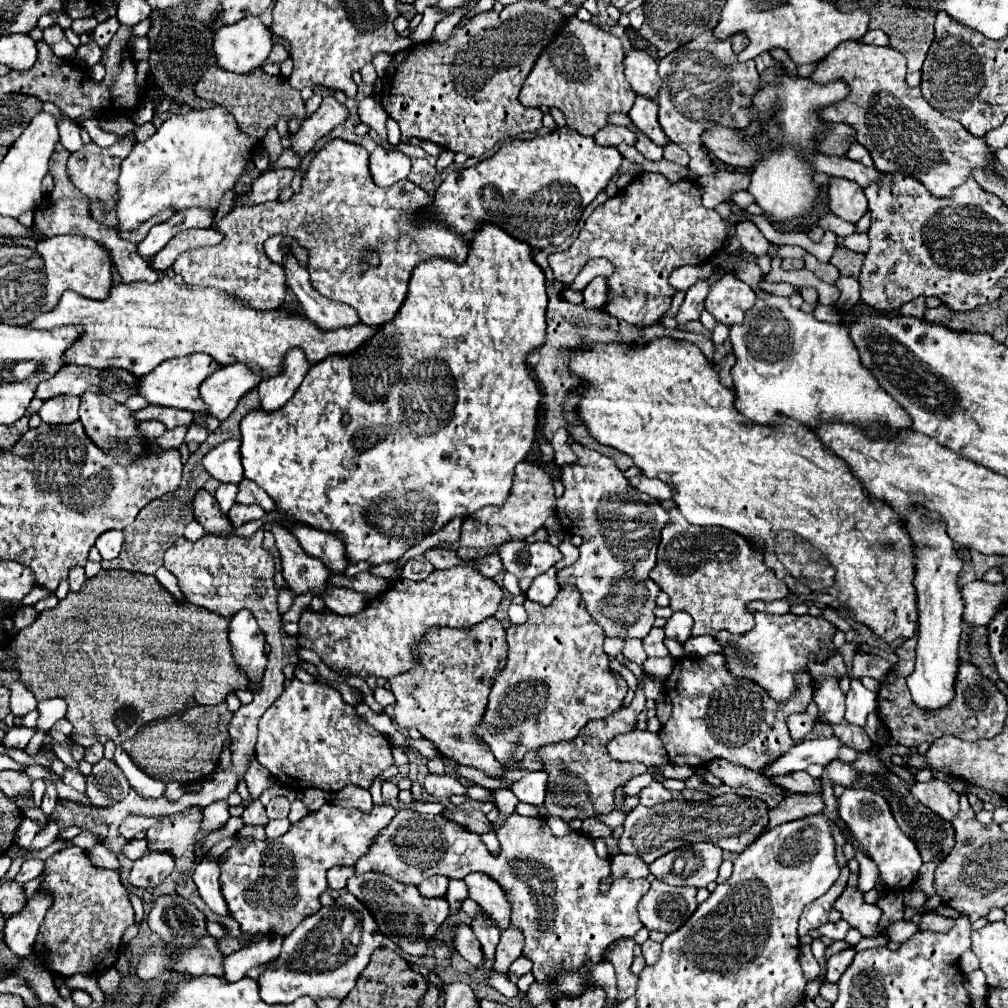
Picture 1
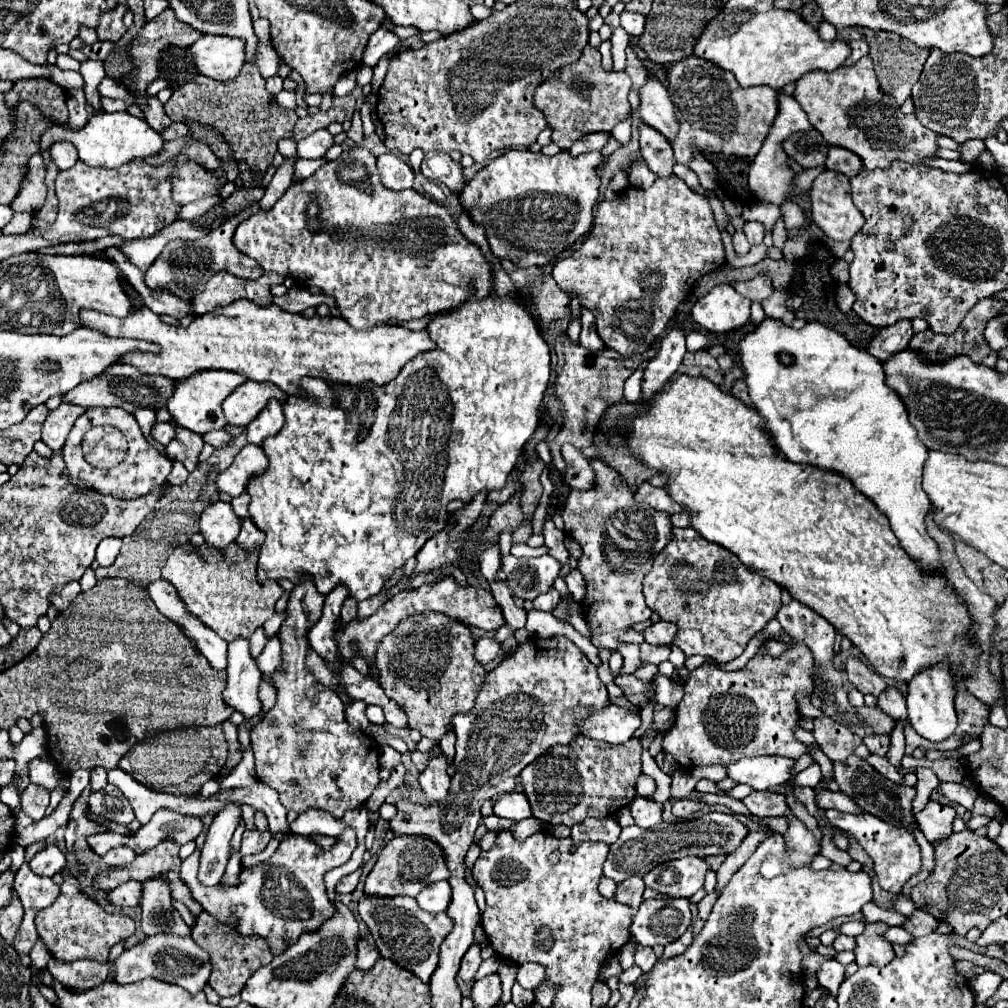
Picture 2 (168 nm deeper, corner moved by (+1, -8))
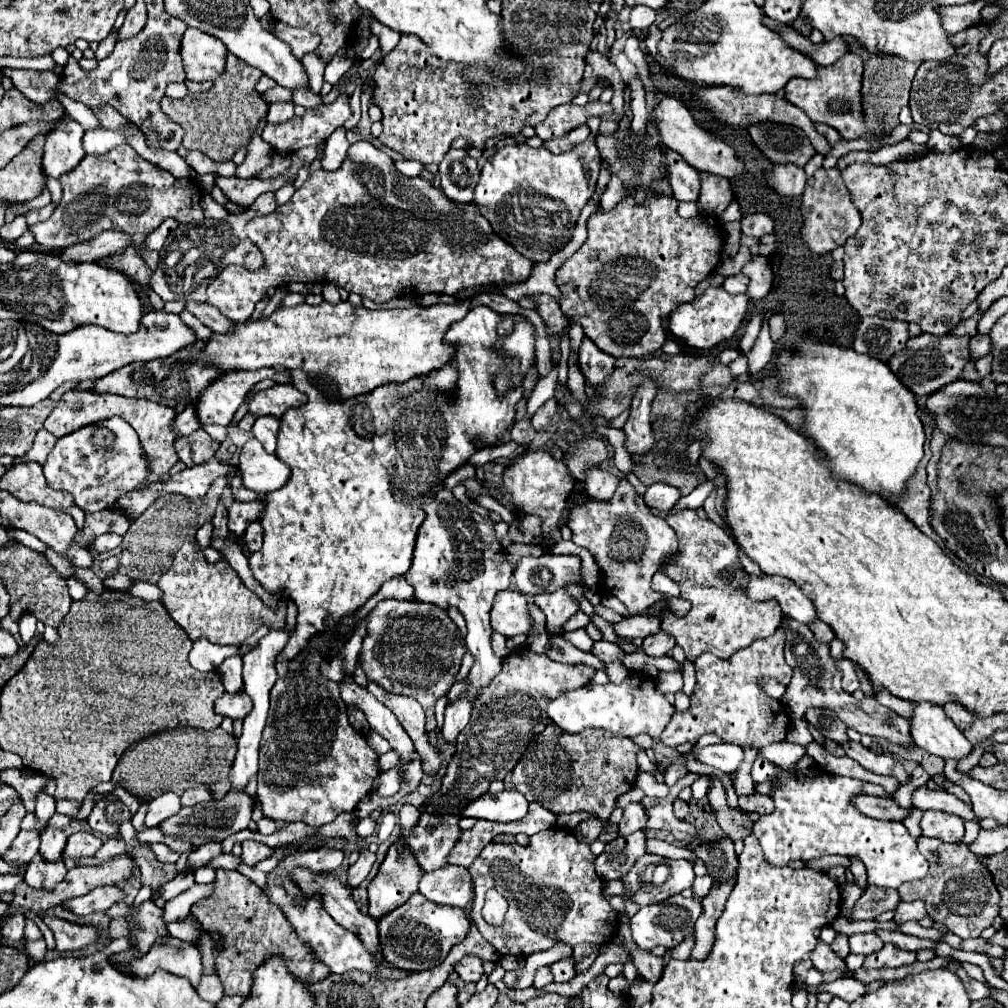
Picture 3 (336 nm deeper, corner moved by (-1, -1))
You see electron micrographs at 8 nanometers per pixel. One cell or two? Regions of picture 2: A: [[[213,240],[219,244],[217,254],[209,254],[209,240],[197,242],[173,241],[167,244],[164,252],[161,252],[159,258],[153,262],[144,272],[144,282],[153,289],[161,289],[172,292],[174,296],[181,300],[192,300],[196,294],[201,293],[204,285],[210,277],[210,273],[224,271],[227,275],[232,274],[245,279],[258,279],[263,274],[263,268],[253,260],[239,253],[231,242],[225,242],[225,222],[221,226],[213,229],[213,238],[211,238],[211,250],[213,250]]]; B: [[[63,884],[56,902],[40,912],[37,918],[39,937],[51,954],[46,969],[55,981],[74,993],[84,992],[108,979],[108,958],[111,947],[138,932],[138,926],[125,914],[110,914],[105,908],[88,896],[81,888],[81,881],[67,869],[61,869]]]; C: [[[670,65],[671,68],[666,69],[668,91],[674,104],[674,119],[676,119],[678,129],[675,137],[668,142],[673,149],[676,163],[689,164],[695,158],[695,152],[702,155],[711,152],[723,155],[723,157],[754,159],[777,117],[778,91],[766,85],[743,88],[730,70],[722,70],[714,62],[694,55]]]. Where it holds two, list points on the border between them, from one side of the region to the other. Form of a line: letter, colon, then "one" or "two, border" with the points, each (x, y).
A: one
B: two, border (51, 957), (62, 962), (71, 962), (75, 959), (91, 959), (95, 962), (107, 963)
C: one

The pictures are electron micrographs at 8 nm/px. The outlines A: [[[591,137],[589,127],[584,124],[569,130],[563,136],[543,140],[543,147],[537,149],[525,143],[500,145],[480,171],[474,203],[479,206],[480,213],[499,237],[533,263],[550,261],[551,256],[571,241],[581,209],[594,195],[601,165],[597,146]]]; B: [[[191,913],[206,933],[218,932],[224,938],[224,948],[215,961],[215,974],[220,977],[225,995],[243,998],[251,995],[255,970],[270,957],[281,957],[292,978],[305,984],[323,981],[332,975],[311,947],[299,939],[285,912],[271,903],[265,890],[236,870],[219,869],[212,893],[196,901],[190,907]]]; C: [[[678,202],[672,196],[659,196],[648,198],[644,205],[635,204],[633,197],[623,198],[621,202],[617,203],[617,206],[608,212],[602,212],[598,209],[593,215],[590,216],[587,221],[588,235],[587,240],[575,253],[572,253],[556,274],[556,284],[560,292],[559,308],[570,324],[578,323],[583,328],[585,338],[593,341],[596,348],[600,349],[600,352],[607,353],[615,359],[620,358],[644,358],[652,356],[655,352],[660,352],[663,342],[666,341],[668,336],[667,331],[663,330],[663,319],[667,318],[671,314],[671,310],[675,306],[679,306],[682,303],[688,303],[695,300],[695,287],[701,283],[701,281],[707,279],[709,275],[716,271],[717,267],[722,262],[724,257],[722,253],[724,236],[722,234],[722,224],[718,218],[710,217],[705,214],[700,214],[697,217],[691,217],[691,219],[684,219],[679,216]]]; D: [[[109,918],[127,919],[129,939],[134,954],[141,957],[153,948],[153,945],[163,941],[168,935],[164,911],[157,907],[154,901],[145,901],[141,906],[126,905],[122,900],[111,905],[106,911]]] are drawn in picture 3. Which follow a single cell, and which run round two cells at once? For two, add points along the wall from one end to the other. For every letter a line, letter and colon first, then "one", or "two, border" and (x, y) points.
A: two, border (590, 139), (585, 139), (573, 148), (560, 153), (552, 152), (543, 147)
B: one
C: one
D: one

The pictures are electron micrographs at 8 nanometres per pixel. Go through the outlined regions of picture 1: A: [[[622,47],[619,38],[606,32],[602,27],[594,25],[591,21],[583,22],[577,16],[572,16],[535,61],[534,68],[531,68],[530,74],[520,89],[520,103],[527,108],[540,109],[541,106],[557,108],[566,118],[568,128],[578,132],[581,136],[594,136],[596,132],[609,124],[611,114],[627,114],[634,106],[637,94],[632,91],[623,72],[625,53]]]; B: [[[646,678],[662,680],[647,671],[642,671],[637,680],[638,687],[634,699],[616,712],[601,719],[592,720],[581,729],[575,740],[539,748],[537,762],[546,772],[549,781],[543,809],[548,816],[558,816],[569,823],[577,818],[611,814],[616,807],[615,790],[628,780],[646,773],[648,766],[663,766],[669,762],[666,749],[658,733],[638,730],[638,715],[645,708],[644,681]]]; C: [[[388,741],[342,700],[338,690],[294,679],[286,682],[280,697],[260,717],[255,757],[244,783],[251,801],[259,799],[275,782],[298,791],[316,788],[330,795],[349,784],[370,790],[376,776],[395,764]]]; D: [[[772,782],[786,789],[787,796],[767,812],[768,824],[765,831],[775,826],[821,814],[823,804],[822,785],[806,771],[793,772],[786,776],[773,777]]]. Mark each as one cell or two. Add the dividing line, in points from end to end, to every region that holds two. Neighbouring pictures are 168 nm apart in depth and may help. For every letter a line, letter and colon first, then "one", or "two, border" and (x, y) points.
A: one
B: two, border (637, 729), (615, 736), (606, 745), (606, 750), (618, 760), (640, 761), (646, 767)
C: two, border (254, 757), (265, 769), (276, 781)
D: two, border (787, 793), (804, 792), (820, 793)

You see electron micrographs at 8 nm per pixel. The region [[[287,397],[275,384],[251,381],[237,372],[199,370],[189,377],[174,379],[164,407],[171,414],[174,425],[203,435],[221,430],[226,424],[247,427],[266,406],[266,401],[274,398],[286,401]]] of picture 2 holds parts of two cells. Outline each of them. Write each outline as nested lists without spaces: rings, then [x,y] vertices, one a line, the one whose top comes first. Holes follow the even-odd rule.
[[[199,370],[191,376],[174,379],[171,392],[167,394],[165,408],[171,414],[174,425],[180,425],[197,434],[223,429],[226,425],[225,415],[221,408],[222,400],[225,400],[234,388],[246,382],[246,376],[237,372],[225,370]]]
[[[246,379],[222,400],[221,408],[227,425],[247,427],[266,406],[266,401],[274,398],[286,401],[287,397],[275,384]]]

